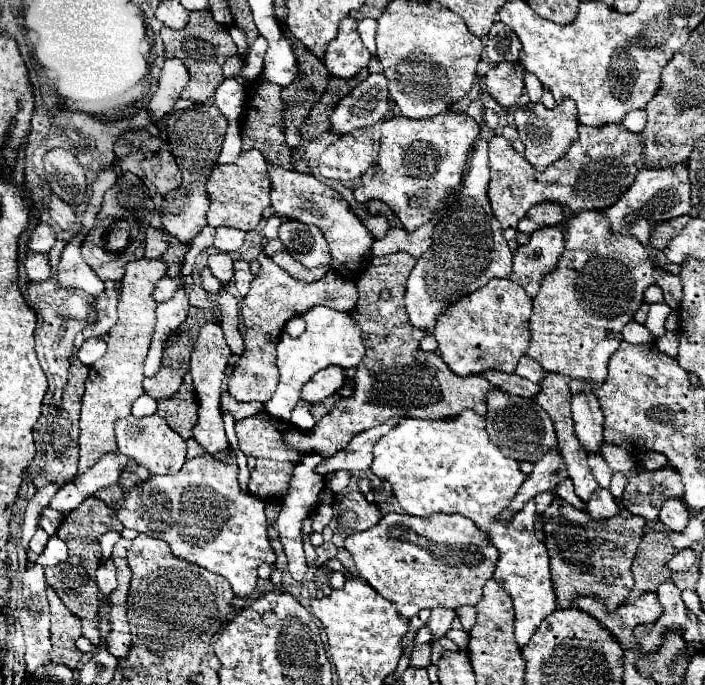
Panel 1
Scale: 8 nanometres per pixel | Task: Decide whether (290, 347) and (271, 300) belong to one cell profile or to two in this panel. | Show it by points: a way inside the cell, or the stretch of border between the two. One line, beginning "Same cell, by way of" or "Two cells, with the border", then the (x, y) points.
Two cells, with the border (264, 405), (275, 394), (280, 380), (276, 363), (276, 345), (278, 344), (279, 336), (284, 331)

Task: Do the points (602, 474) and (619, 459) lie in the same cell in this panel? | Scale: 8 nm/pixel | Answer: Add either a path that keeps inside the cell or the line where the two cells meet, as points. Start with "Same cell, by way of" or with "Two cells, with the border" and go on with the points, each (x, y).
Two cells, with the border (601, 453), (601, 456), (603, 456), (603, 458), (607, 461), (607, 464), (609, 464), (609, 468), (611, 468), (612, 473)

